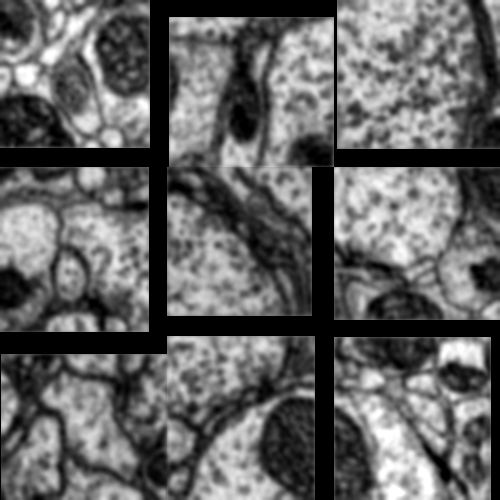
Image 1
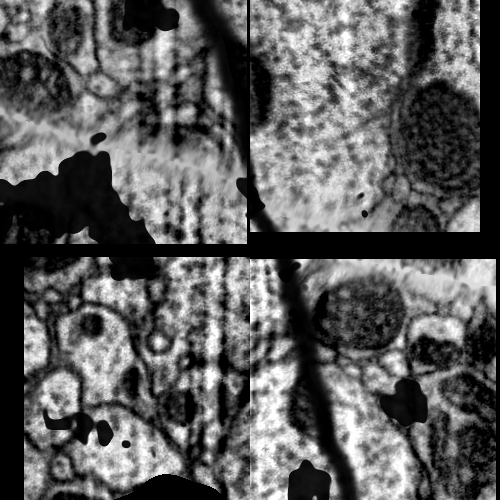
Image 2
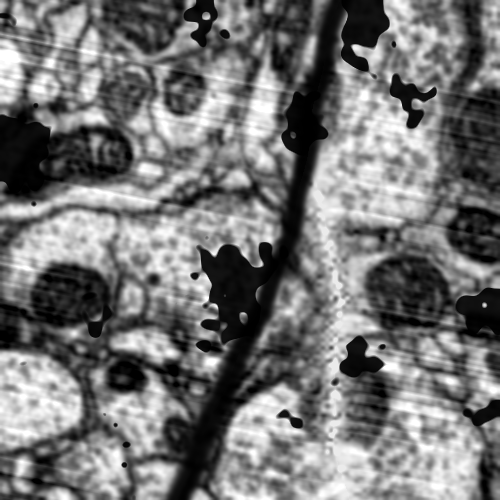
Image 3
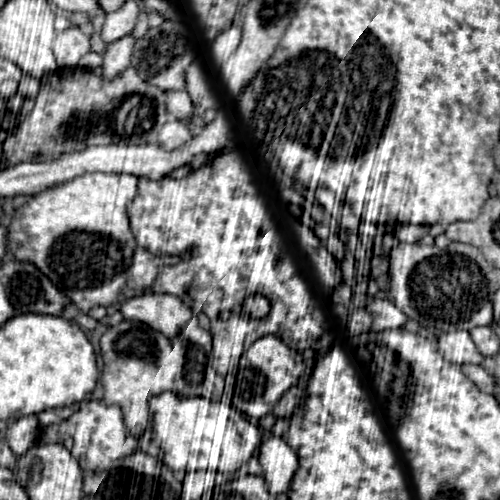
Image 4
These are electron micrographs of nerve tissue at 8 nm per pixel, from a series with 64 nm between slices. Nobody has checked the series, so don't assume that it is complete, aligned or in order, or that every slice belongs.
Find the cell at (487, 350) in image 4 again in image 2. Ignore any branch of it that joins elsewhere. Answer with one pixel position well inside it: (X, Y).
(393, 361)

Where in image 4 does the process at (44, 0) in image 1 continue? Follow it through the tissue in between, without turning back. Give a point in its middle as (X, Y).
(120, 24)

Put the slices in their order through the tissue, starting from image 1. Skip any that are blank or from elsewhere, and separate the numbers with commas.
1, 2, 3, 4

